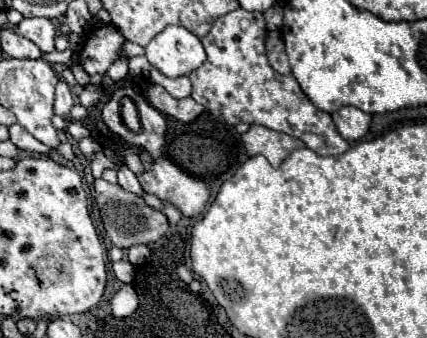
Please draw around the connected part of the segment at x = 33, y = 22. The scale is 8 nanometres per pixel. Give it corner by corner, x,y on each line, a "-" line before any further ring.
31,17
23,19
17,25
17,33
29,41
33,41
43,53
53,53
55,51
55,25
49,19
43,17

